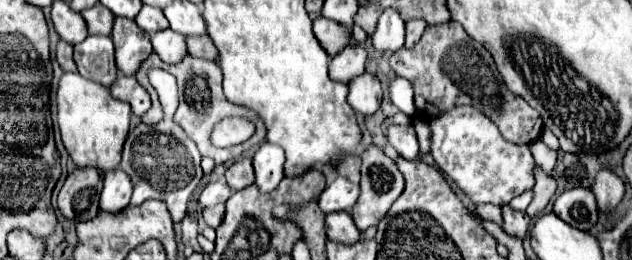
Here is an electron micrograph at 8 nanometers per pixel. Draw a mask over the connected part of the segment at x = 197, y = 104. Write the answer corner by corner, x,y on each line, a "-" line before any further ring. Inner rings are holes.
152,53
152,55
148,57
148,61
146,61
146,63
140,67
140,71
136,73
138,83
140,83
140,85
148,91
148,95
152,97
152,107
150,107
150,111
142,115
142,121
144,121
146,125
156,125
156,123
162,119
162,109
160,109
160,105
158,105
158,95
156,95
156,91
152,89
152,85
148,83
148,69
152,69
152,67
160,67
160,69
172,73
172,75
178,79
180,107
178,107
178,111
176,111
176,115
174,115
174,121
176,121
176,123
186,131
186,135
198,145
198,151
200,151
202,157
210,157
210,159
214,159
216,165
222,165
222,163
226,163
226,161
232,161
232,159
240,157
244,151
248,151
250,147
260,145
260,143
264,141
264,137
266,137
264,121
262,121
254,111
244,109
244,107
238,107
238,105
232,105
232,103
226,101
226,97
224,97
224,93
222,93
222,69
218,67
218,63
206,61
206,59
196,59
196,57
190,57
190,55
188,55
182,63
178,63
178,65
166,65
160,57
156,57
156,55
-
224,117
248,117
248,119
256,125
256,133
254,133
246,143
242,143
242,145
238,145
238,147
228,147
228,149
214,147
214,145
210,143
210,133
212,133
214,125
220,123

